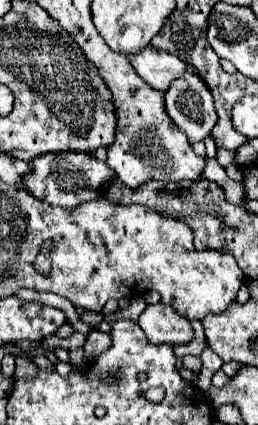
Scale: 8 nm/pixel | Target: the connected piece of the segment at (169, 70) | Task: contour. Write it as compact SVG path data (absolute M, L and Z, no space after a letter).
M146 47L142 49L142 53L136 53L134 57L130 57L130 63L134 71L152 89L160 89L160 91L166 91L170 87L170 81L174 81L174 77L180 77L186 69L182 65L182 59L170 53L162 53L154 47Z

